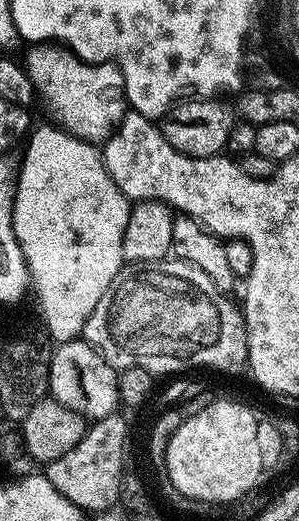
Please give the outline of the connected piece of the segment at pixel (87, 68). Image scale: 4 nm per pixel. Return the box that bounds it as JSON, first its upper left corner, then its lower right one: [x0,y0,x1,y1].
[24,43,128,143]

